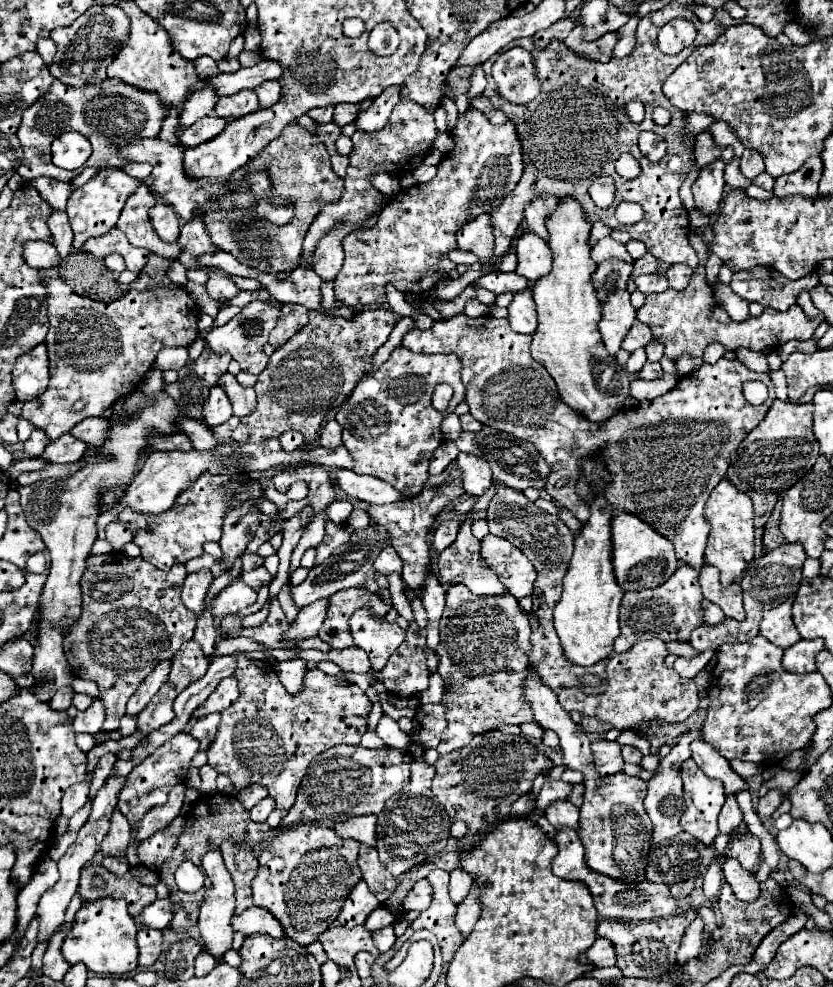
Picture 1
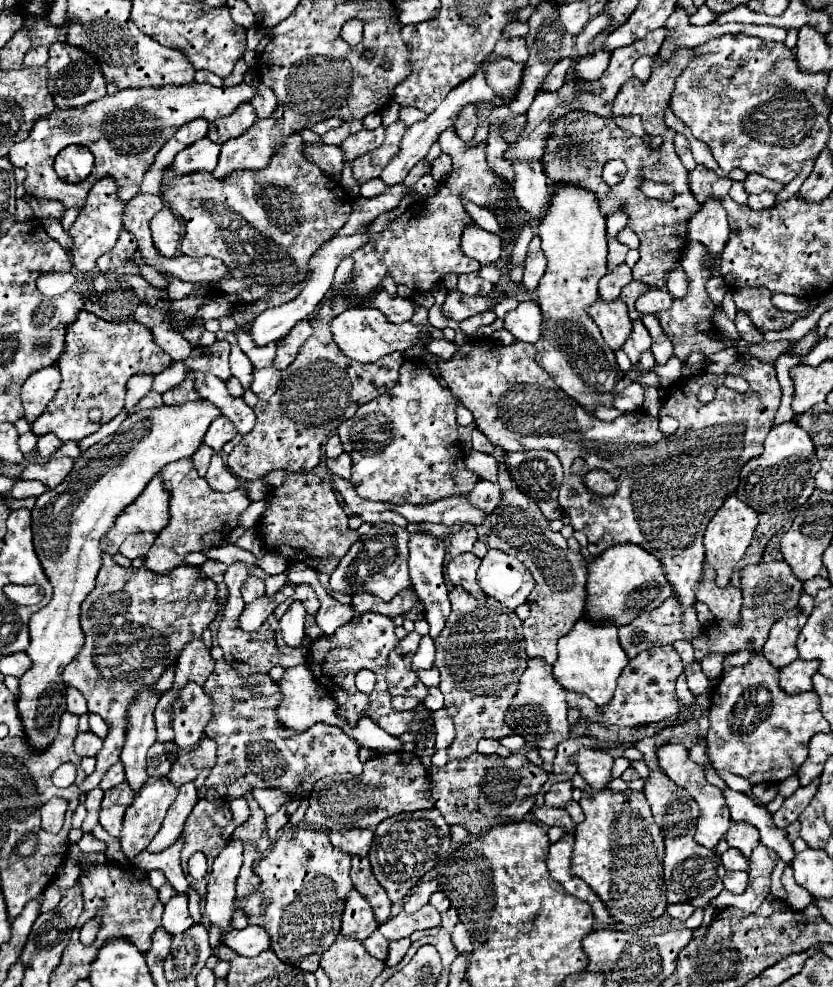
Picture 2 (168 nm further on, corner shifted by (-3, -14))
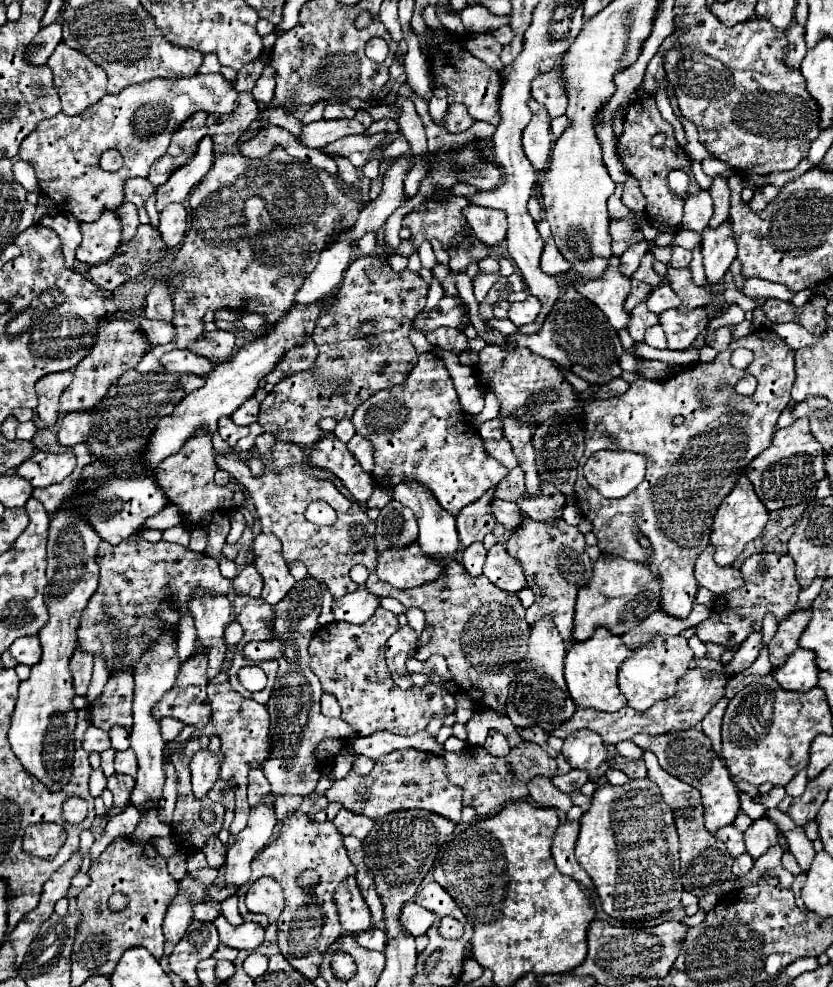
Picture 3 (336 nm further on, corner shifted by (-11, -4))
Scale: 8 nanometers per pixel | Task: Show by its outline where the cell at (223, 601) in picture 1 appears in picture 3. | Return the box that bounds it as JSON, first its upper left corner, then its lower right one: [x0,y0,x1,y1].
[254,534,296,604]

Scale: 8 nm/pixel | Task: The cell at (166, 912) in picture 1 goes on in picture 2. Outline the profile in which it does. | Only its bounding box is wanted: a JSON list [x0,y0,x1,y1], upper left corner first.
[162,894,194,936]

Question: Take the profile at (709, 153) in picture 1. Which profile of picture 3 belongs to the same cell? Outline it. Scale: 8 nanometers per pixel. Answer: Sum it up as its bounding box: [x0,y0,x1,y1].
[708,176,730,228]

